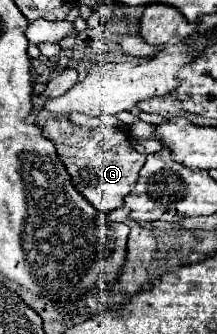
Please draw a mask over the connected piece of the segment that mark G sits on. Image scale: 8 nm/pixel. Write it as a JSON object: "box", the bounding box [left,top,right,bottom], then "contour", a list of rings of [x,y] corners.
{"box":[42,117,146,213],"contour":[[[54,117],[44,123],[42,135],[56,145],[56,153],[62,157],[74,187],[86,197],[86,201],[90,201],[90,205],[100,213],[110,213],[122,207],[124,197],[134,189],[138,171],[146,161],[146,155],[130,147],[130,133],[124,127],[82,129],[72,125],[66,117]]]}

